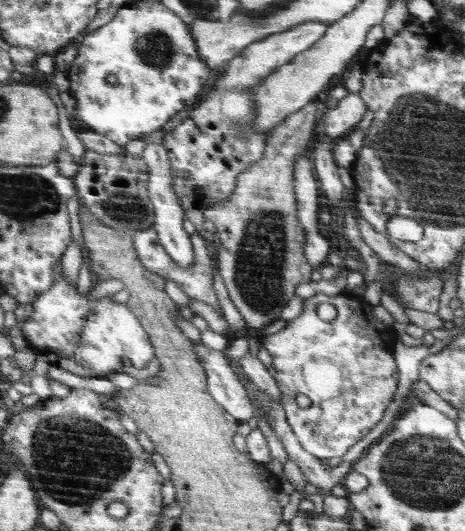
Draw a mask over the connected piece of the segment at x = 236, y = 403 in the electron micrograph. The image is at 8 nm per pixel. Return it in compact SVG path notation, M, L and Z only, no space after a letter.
M201 340L193 343L193 348L197 349L197 357L207 370L208 389L215 400L233 417L242 422L249 421L255 409L224 353L207 347Z

